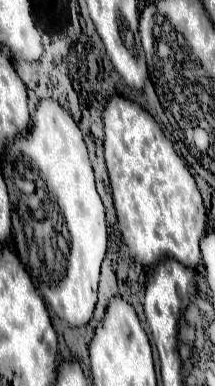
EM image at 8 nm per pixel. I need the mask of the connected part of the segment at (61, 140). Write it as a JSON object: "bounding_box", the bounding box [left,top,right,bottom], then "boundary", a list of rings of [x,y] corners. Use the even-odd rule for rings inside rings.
{"bounding_box":[16,100,108,326],"boundary":[[[42,100],[34,112],[30,132],[18,138],[16,146],[20,148],[24,160],[38,170],[38,176],[44,180],[48,194],[56,200],[58,208],[62,210],[64,224],[70,232],[66,274],[60,282],[56,282],[56,286],[40,284],[44,302],[56,312],[58,318],[62,318],[70,326],[88,324],[96,306],[96,288],[100,278],[100,264],[108,248],[108,232],[104,206],[96,192],[94,172],[88,160],[88,148],[82,140],[82,132],[74,118],[58,102]]]}

